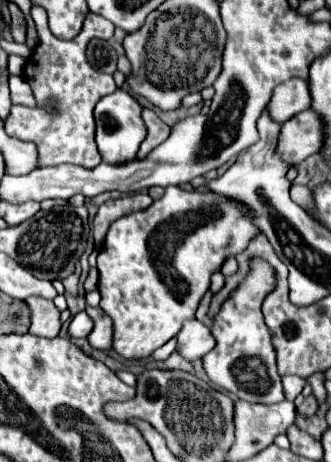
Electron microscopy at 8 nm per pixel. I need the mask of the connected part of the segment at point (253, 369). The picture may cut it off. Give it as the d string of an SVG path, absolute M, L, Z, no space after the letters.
M259 257L249 263L245 281L223 301L219 313L213 317L209 329L215 337L215 347L203 357L203 369L213 383L235 393L243 401L279 403L283 397L281 377L277 373L275 349L271 345L269 329L263 321L261 303L275 287L275 269Z

